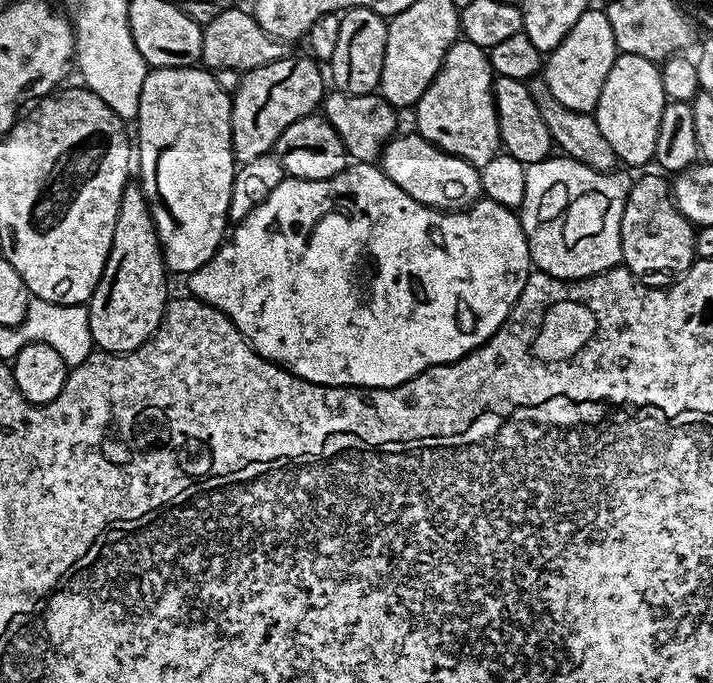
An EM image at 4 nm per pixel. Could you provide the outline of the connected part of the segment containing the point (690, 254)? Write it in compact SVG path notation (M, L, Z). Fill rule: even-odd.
M660 176L637 179L622 210L620 258L623 267L629 268L640 278L647 277L647 272L683 274L691 268L692 261L697 259L697 229L676 209L670 195L669 181L664 181L665 177Z

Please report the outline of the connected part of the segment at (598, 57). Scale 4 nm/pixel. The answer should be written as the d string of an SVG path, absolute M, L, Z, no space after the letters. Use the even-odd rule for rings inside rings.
M589 10L582 14L582 18L578 18L578 22L574 22L564 41L552 49L542 75L548 81L554 98L558 98L562 106L575 112L591 113L598 102L598 94L606 82L606 74L610 74L610 66L617 55L614 30L610 30L607 11Z

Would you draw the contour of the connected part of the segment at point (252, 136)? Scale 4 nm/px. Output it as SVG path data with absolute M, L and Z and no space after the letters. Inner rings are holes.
M289 54L278 62L270 62L266 66L254 69L241 79L240 89L232 97L232 152L240 164L269 155L275 149L276 140L282 134L282 130L286 130L290 122L298 122L298 118L311 116L321 107L326 95L325 73L324 76L320 73L321 65L311 55L303 55Z

